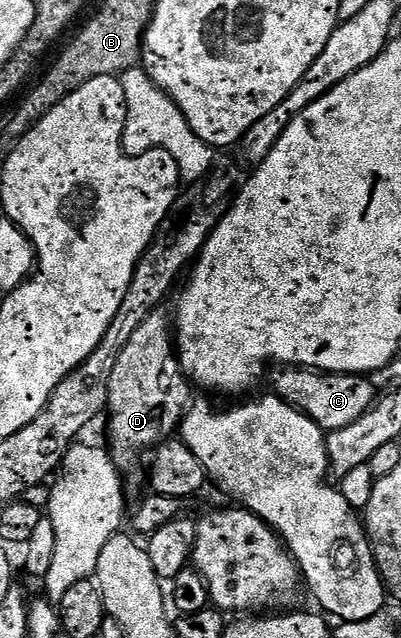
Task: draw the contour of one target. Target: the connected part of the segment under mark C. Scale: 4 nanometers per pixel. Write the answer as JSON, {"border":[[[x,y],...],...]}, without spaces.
{"border":[[[280,366],[275,369],[272,376],[271,391],[279,400],[285,400],[294,410],[306,414],[325,433],[342,430],[342,426],[351,426],[358,422],[370,410],[378,399],[378,389],[373,386],[368,376],[355,376],[354,374],[338,374],[337,372],[318,372],[315,368],[297,368],[295,366]]]}

